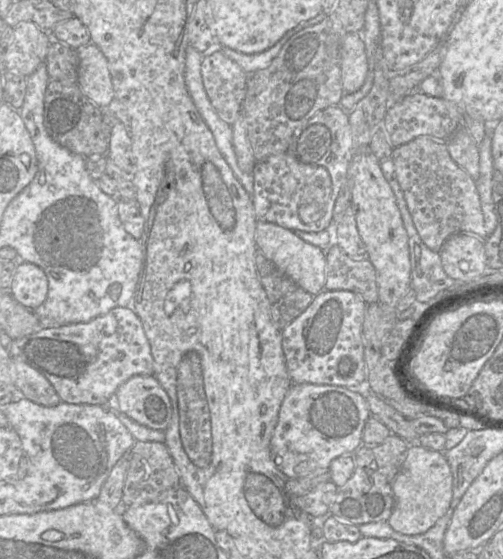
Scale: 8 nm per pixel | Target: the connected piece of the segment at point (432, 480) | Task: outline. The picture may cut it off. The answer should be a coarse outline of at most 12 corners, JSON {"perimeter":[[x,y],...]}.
{"perimeter":[[410,444],[387,520],[426,532],[448,510],[443,452]]}

